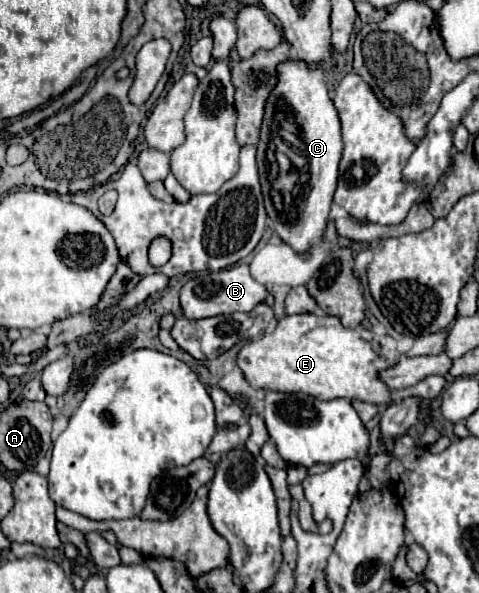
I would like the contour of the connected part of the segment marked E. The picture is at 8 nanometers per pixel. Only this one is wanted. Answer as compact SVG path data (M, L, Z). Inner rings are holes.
M326 314L284 316L272 332L250 340L240 348L236 364L254 390L302 392L320 400L348 398L372 404L390 404L388 388L378 380L378 372L398 362L396 340L392 336L376 338L370 330L344 328L338 318Z

